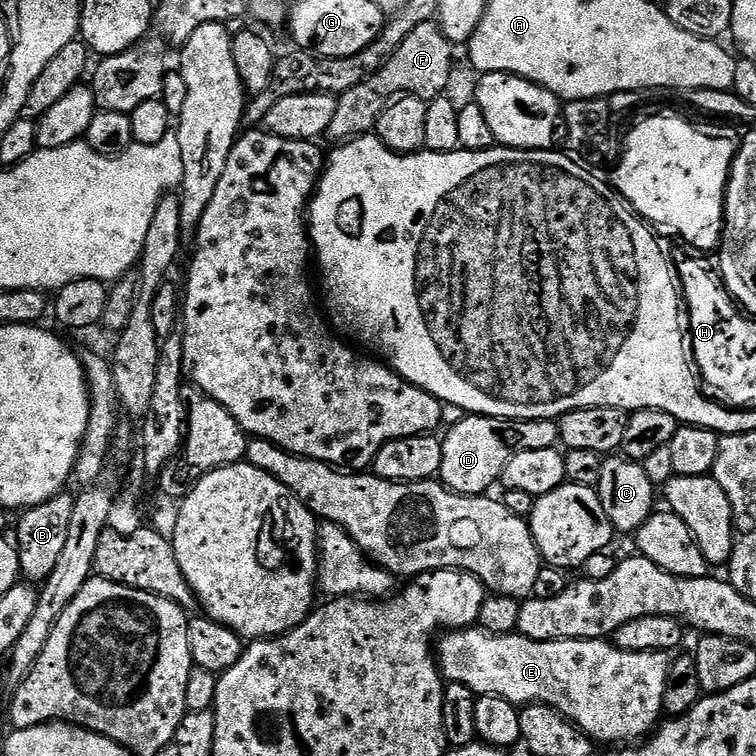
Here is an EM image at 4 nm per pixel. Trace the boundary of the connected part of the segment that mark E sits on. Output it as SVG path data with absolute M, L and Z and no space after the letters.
M479 626L449 631L441 635L439 640L438 667L445 681L470 686L470 690L477 696L506 698L517 706L546 704L578 725L594 742L600 743L601 740L604 744L619 745L621 742L635 741L632 740L635 736L647 737L661 719L670 667L670 656L667 651L631 652L617 648L604 638L531 640L519 634L487 632Z

